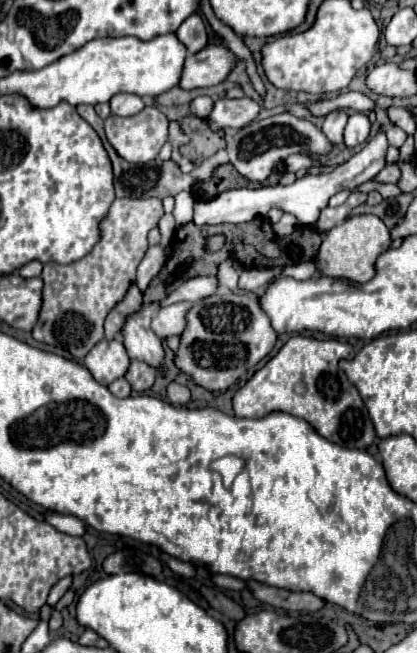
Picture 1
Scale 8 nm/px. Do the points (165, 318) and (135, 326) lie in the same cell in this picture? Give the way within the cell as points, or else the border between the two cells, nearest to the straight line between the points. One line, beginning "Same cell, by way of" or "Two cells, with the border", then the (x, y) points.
Two cells, with the border (159, 306), (157, 312), (155, 312), (155, 315), (152, 317), (151, 328), (152, 331), (154, 331), (154, 333), (156, 333), (156, 335), (163, 341)

